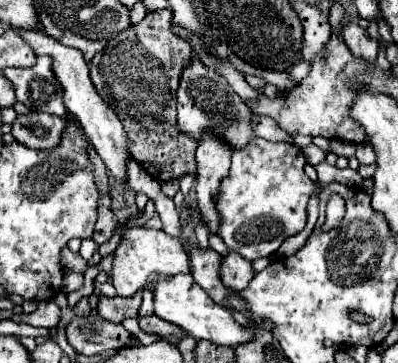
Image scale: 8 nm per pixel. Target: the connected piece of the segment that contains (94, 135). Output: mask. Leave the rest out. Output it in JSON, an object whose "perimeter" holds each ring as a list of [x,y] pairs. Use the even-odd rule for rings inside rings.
{"perimeter":[[[18,29],[18,35],[22,39],[26,39],[26,43],[34,49],[36,55],[48,55],[52,57],[52,69],[54,69],[54,75],[58,77],[60,85],[62,85],[62,91],[64,91],[64,105],[66,109],[80,121],[86,137],[92,141],[92,145],[96,147],[98,155],[102,157],[106,169],[110,171],[110,175],[122,183],[122,185],[128,185],[126,183],[126,157],[130,155],[128,153],[128,139],[126,139],[126,131],[120,123],[120,119],[116,117],[116,113],[102,101],[102,97],[98,95],[98,91],[94,89],[90,77],[88,77],[88,63],[84,61],[82,53],[78,49],[72,49],[72,47],[66,47],[62,45],[60,41],[56,41],[54,37],[46,35],[46,33],[40,33],[40,31],[24,31],[24,29]]]}

